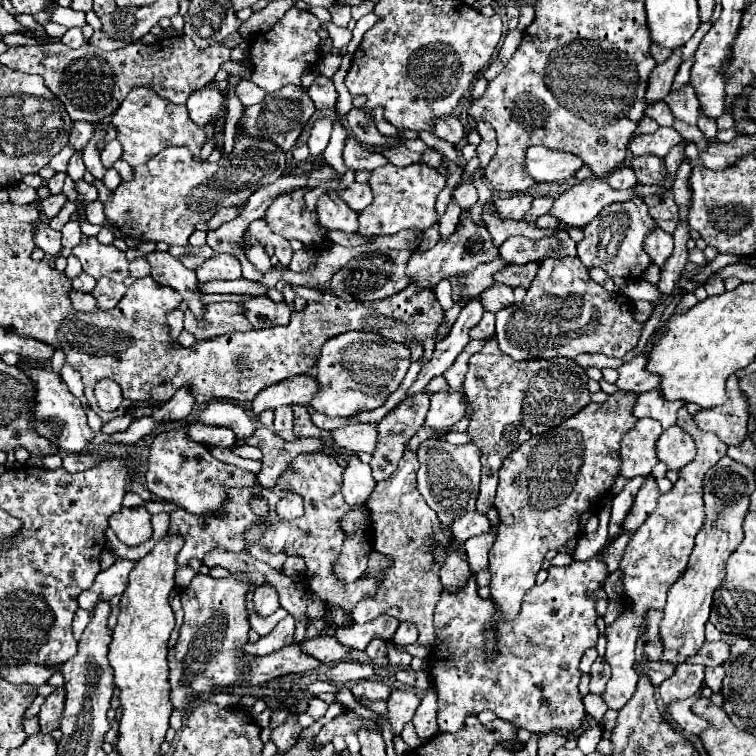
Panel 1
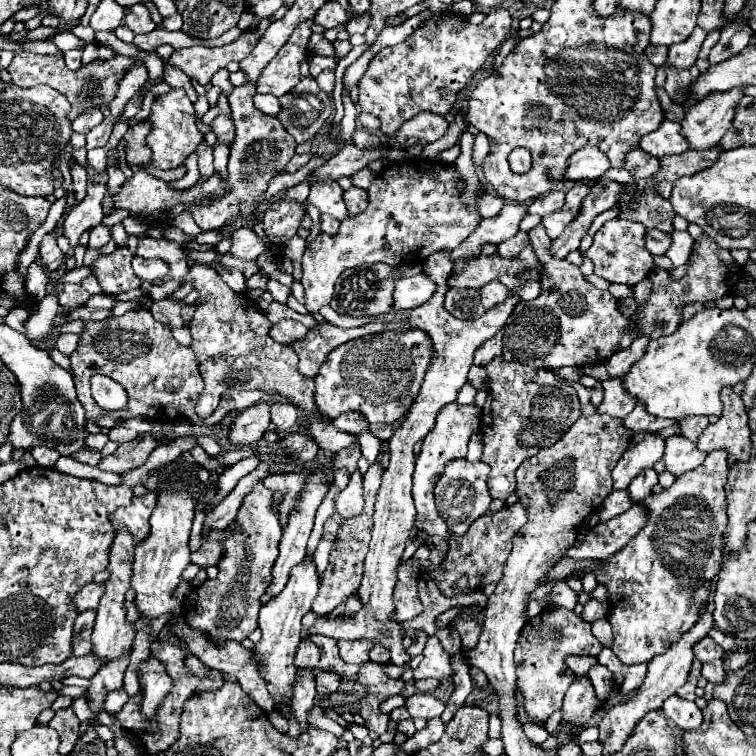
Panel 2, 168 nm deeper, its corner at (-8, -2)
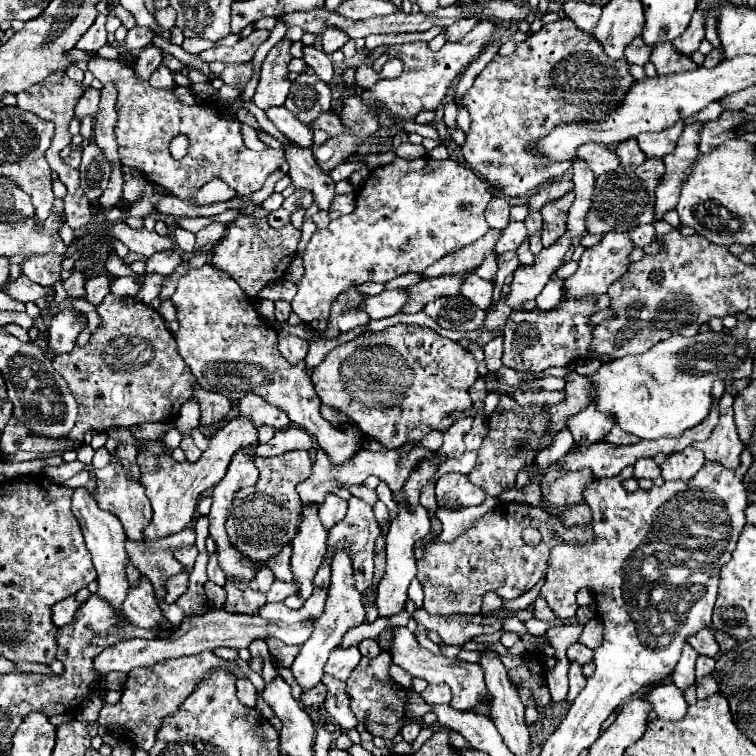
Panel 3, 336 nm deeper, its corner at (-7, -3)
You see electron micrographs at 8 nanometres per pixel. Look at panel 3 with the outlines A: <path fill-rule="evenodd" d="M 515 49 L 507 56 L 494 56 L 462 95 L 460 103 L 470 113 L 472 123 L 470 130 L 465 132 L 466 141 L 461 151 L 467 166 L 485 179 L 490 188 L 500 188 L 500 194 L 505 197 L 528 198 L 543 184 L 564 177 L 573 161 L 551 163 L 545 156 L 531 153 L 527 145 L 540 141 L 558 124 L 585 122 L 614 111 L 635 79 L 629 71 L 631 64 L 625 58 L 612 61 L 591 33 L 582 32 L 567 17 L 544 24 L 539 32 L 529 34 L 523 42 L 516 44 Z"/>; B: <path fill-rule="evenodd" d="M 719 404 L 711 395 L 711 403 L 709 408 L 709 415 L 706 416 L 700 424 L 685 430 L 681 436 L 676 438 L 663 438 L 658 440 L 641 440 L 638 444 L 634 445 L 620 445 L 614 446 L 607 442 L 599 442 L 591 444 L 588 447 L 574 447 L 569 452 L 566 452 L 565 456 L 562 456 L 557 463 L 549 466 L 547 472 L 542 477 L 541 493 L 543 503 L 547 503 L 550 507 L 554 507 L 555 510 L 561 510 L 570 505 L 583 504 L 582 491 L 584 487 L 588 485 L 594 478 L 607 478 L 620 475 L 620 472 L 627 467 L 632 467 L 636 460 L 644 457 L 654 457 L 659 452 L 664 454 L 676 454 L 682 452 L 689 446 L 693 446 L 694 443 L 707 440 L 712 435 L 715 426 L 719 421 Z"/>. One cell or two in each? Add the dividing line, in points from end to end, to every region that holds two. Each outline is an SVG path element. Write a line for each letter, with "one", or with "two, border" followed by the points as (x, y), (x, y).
A: one
B: two, border (557, 463), (557, 467), (563, 471), (576, 471), (588, 468), (594, 477)

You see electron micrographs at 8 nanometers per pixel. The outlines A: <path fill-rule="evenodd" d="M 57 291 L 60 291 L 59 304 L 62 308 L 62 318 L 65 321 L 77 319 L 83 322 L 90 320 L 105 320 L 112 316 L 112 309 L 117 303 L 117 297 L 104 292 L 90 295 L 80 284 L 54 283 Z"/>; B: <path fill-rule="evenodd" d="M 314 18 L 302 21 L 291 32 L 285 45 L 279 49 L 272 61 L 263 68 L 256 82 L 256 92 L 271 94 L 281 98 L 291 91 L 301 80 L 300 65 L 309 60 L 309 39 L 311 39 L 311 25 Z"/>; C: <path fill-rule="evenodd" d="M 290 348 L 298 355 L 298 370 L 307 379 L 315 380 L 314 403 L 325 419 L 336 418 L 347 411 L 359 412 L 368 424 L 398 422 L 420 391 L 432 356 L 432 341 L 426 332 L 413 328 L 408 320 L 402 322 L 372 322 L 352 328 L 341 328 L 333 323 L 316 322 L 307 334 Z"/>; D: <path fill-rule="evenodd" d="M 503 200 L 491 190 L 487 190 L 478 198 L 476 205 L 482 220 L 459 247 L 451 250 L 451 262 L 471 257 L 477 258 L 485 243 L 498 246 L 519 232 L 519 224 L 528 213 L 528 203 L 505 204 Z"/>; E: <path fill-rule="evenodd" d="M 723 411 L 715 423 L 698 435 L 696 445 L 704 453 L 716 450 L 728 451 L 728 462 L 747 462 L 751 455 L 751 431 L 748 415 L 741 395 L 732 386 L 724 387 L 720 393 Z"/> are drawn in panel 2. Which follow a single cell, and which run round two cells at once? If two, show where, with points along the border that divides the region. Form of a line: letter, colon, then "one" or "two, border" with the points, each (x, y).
A: two, border (90, 295), (81, 306), (63, 313)
B: one
C: two, border (413, 328), (403, 331), (379, 331), (343, 342), (326, 356), (314, 378)
D: two, border (506, 204), (493, 216), (482, 218)
E: one

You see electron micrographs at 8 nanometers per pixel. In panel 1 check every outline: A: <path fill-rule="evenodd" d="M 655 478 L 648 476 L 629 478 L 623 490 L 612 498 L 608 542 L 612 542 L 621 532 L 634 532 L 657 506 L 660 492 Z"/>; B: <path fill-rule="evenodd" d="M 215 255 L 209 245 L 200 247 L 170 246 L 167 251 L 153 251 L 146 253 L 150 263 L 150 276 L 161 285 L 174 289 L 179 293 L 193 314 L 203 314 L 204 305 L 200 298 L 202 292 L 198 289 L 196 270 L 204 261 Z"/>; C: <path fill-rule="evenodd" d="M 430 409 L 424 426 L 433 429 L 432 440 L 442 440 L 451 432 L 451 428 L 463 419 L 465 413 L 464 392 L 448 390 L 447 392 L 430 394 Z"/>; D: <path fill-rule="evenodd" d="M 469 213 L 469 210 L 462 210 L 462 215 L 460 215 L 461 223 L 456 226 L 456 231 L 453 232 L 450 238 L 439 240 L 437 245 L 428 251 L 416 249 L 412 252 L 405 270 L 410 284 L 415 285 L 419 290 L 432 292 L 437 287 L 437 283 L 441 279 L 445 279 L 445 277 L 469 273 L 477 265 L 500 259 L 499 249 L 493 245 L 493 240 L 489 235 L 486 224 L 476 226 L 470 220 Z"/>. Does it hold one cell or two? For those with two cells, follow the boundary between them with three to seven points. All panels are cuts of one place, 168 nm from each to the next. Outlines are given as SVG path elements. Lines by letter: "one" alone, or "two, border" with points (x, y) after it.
A: two, border (646, 478), (619, 524), (621, 531)
B: two, border (167, 252), (181, 262), (195, 271)
C: one
D: one

